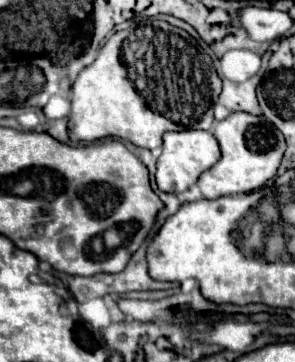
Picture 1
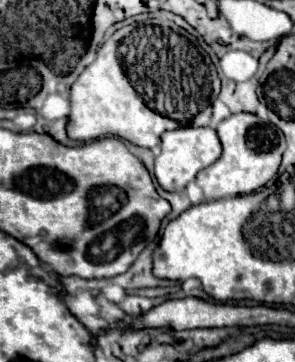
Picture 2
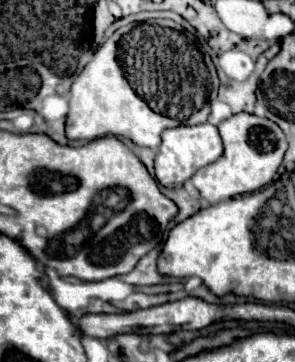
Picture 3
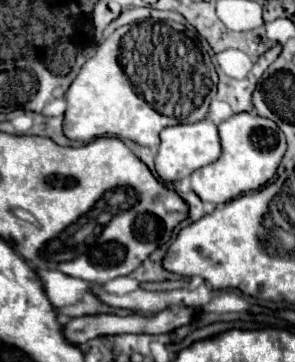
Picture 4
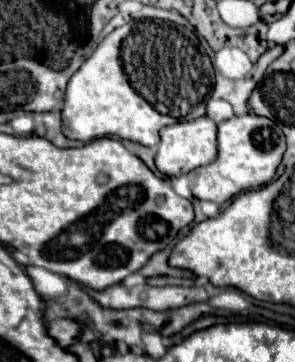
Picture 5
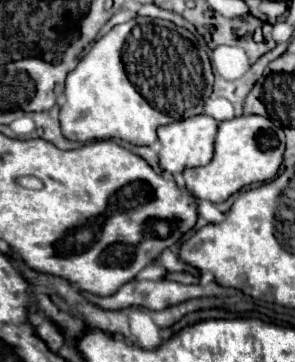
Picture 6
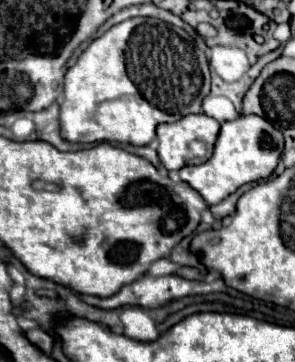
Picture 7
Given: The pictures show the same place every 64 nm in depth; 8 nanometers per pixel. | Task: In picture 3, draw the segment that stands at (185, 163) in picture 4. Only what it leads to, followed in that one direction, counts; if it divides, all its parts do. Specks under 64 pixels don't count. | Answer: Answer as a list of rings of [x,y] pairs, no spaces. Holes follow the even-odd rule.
[[[198,124],[198,126],[178,126],[162,132],[162,144],[156,154],[154,172],[162,186],[166,188],[178,188],[184,186],[186,180],[194,176],[196,170],[216,162],[222,156],[222,140],[212,124]]]

